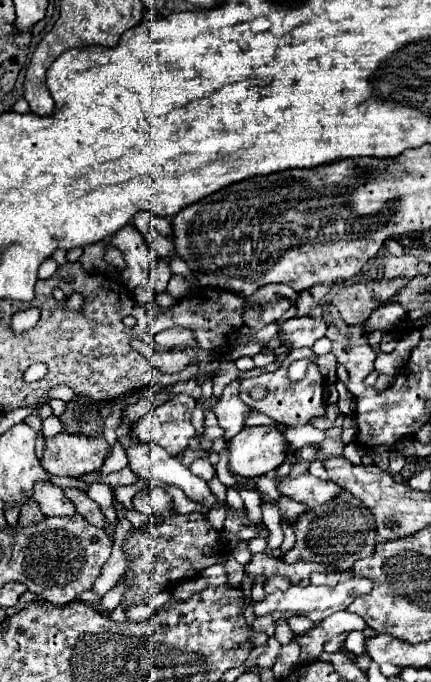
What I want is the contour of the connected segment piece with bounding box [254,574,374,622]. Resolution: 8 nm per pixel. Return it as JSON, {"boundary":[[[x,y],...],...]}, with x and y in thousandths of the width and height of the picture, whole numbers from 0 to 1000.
{"boundary":[[[821,842],[807,845],[803,850],[794,850],[775,862],[766,862],[766,859],[710,859],[710,862],[701,862],[701,859],[673,859],[659,868],[645,865],[636,871],[622,871],[608,883],[599,883],[589,889],[589,897],[594,897],[594,903],[636,903],[640,909],[673,906],[673,903],[687,903],[691,900],[691,903],[710,903],[724,912],[742,912],[742,909],[761,906],[775,897],[803,894],[821,883],[821,877],[845,874],[845,871],[858,871],[863,859],[868,856],[863,856],[858,848],[849,848],[849,845],[821,845]]]}

